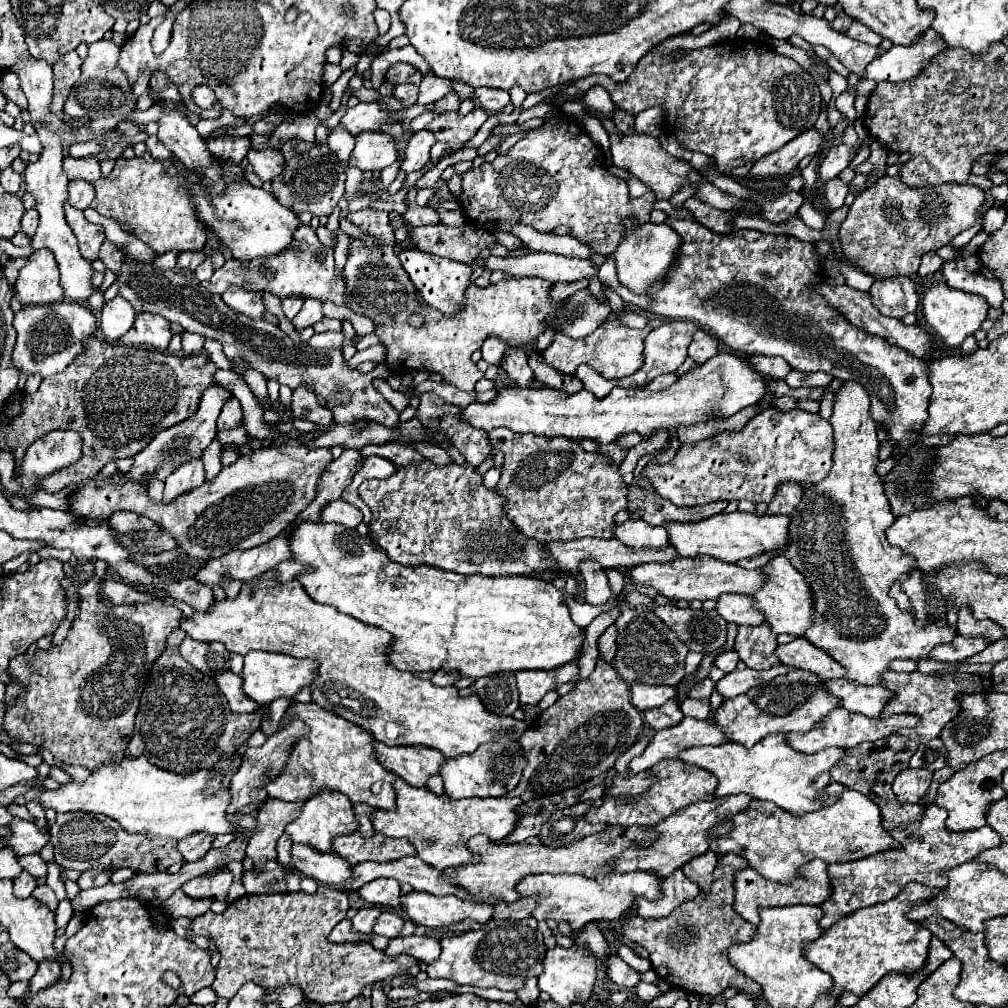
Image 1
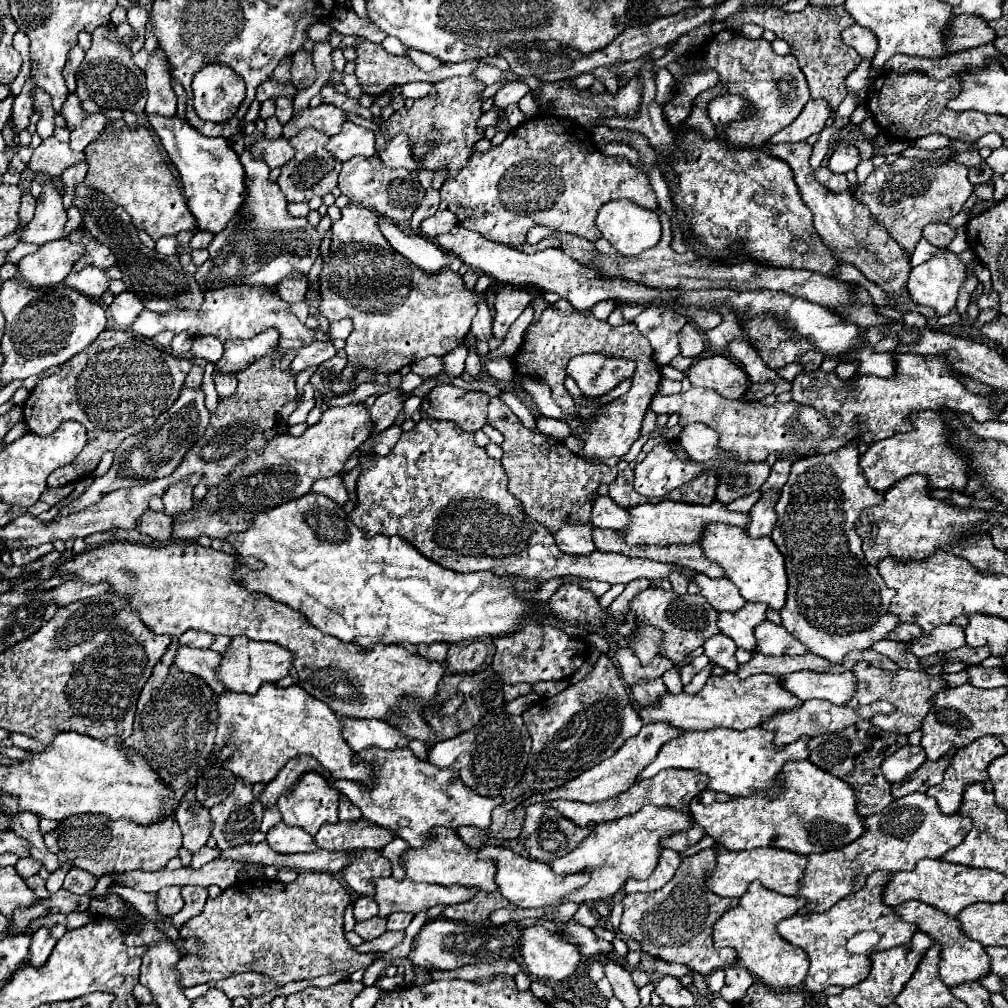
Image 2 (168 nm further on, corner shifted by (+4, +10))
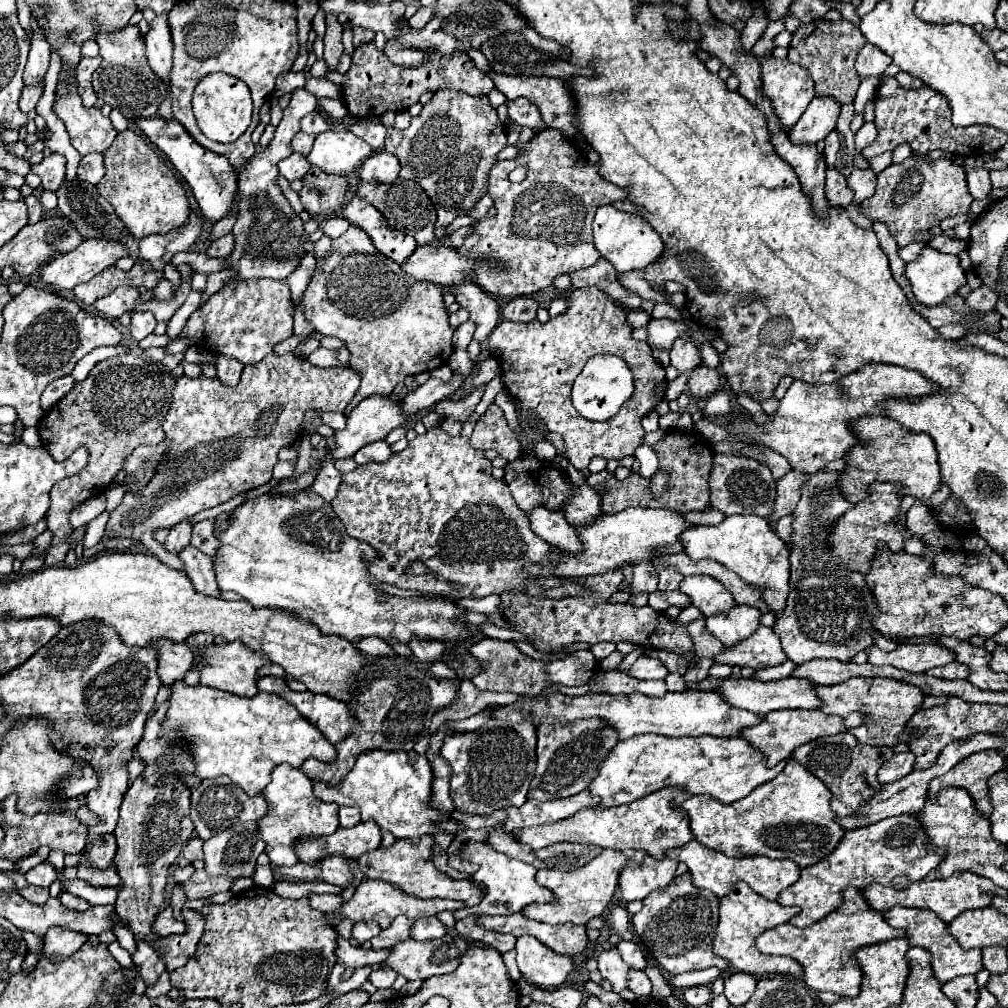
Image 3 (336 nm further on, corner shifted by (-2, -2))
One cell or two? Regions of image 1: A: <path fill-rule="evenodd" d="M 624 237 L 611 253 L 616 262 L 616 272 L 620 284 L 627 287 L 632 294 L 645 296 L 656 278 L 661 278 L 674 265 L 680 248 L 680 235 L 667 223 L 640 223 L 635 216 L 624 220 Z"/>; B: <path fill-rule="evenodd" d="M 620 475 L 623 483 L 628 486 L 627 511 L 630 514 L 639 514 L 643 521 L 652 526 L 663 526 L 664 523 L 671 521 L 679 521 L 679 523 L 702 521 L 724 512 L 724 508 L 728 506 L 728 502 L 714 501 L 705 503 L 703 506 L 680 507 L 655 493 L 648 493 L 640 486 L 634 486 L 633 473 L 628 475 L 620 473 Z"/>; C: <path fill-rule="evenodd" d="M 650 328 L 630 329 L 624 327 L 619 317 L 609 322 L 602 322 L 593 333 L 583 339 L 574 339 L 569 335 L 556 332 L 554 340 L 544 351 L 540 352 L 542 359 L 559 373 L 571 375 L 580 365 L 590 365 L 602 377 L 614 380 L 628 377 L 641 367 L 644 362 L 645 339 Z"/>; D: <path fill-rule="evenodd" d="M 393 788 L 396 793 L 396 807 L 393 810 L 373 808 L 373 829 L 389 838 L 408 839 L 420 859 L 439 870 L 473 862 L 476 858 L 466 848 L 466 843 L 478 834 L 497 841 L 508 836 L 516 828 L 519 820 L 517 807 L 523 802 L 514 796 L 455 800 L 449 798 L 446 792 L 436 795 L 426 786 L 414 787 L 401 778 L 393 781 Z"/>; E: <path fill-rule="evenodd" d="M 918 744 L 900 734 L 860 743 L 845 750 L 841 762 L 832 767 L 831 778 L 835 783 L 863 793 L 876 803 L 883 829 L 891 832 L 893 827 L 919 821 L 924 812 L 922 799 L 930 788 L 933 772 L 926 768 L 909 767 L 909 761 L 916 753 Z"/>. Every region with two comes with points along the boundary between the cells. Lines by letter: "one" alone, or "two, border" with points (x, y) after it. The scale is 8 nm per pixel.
A: one
B: one
C: one
D: one
E: two, border (908, 766), (893, 779), (891, 784), (892, 792), (902, 802), (921, 804)

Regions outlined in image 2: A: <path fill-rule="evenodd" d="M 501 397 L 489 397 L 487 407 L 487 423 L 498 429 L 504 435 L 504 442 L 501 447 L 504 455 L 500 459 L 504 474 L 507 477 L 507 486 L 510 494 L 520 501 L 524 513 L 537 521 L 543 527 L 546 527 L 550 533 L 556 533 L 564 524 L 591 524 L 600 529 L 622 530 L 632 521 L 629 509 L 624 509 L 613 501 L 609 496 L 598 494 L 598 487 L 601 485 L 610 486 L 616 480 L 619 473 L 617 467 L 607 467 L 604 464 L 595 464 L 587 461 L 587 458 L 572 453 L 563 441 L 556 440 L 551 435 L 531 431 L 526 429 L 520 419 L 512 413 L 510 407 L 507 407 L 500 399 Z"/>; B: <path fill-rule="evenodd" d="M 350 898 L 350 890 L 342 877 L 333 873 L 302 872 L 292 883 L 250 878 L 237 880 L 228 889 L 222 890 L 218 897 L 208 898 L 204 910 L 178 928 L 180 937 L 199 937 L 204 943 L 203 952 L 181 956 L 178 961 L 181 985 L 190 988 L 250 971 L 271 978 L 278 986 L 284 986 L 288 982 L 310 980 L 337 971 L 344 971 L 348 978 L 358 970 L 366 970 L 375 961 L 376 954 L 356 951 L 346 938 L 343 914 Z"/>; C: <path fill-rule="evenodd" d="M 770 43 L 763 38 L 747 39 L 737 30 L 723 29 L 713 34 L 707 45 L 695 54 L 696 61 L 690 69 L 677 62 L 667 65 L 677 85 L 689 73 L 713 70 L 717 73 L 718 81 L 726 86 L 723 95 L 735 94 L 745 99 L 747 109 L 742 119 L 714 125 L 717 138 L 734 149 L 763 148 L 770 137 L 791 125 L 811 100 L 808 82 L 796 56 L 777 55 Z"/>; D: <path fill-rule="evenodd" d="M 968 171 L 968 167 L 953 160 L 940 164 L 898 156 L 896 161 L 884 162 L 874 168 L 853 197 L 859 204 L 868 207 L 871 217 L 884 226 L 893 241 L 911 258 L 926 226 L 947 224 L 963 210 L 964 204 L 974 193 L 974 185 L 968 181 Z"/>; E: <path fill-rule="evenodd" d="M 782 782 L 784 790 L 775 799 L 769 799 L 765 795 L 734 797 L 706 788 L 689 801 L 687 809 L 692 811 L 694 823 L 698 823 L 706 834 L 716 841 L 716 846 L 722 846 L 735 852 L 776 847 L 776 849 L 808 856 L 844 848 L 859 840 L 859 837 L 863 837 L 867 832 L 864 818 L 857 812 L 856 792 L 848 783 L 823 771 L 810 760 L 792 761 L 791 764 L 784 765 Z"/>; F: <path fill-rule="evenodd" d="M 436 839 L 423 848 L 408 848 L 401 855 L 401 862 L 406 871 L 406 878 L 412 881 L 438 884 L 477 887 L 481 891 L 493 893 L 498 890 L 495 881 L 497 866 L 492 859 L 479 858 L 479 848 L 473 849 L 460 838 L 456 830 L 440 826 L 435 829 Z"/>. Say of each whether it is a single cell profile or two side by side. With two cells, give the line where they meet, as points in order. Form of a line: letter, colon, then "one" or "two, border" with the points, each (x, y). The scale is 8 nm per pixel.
A: two, border (598, 495), (592, 503), (591, 523)
B: one
C: one
D: one
E: one
F: one

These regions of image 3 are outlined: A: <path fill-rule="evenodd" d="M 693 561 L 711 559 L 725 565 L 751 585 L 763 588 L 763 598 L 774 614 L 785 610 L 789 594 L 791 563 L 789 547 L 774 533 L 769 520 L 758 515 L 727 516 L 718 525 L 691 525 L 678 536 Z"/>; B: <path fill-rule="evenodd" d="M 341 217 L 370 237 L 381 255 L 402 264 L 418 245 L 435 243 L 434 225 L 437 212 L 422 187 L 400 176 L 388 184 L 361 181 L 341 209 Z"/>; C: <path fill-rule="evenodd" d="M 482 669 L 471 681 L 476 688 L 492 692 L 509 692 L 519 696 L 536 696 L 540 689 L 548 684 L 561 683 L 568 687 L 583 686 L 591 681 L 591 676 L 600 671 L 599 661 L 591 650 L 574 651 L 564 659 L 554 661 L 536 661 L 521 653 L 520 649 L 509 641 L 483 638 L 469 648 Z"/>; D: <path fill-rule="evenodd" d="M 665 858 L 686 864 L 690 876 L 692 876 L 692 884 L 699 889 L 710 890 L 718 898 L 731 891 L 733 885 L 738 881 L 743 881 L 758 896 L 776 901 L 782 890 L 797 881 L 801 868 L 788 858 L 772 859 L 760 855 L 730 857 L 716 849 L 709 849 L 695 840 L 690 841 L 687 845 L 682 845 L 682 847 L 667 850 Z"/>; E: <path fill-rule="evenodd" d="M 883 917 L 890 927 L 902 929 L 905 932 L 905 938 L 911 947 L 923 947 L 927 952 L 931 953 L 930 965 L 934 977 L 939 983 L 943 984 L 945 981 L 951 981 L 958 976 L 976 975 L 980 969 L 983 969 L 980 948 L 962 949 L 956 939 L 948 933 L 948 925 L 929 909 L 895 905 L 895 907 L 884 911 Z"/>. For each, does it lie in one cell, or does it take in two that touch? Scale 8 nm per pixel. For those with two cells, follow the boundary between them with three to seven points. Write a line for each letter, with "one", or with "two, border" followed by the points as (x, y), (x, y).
A: one
B: two, border (353, 193), (367, 200), (391, 227), (408, 233), (417, 245)
C: one
D: one
E: one

